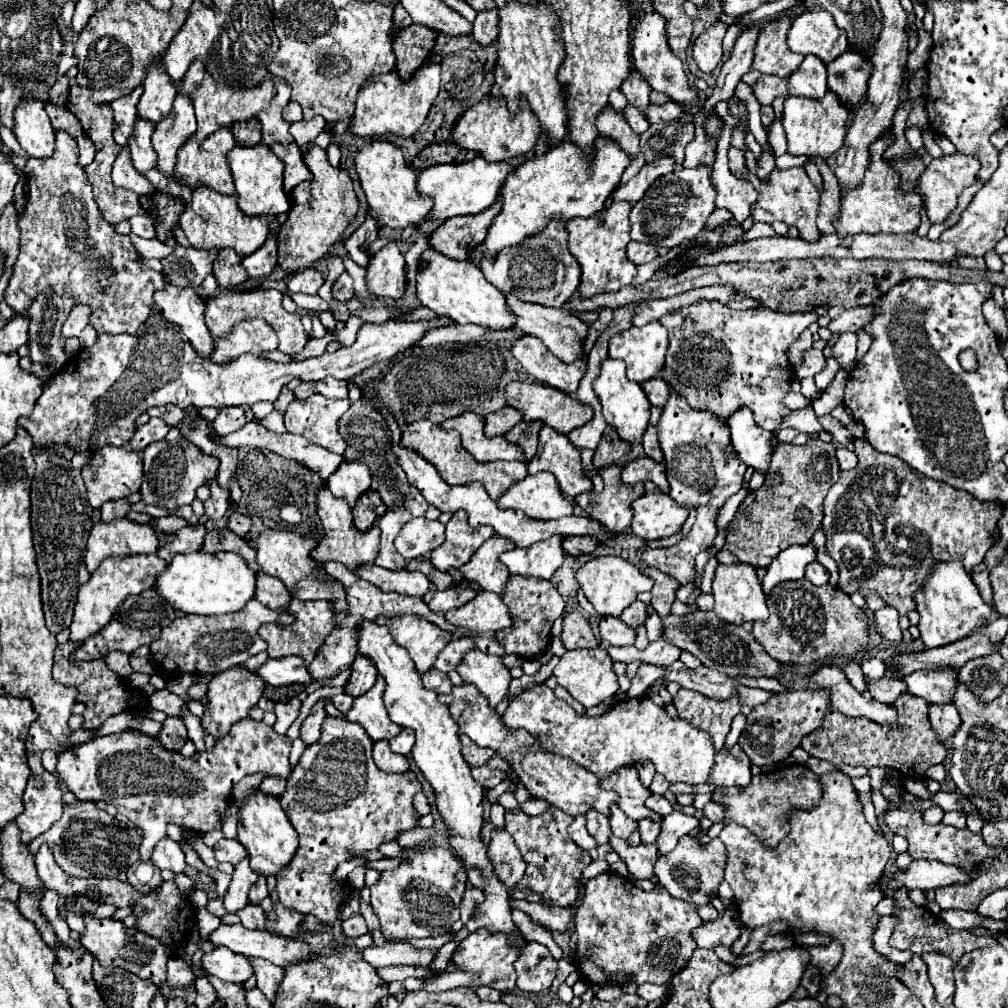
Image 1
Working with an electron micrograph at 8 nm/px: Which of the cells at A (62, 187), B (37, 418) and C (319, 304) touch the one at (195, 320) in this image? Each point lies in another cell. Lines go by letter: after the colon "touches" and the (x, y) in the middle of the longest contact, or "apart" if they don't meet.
A: touches (156, 291)
B: touches (183, 333)
C: apart

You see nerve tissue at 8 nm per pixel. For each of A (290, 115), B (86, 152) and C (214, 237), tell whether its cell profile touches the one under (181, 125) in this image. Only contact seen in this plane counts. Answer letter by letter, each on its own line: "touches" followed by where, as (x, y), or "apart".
A: apart
B: apart
C: apart

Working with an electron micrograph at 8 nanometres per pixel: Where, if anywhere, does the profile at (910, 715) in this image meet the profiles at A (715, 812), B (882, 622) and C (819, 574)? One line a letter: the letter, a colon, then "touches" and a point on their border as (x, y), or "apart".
A: apart
B: apart
C: apart

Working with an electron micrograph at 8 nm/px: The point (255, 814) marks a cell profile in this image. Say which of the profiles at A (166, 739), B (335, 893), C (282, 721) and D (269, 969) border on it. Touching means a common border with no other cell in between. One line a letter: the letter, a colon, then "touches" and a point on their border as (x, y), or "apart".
A: apart
B: touches (293, 829)
C: apart
D: apart

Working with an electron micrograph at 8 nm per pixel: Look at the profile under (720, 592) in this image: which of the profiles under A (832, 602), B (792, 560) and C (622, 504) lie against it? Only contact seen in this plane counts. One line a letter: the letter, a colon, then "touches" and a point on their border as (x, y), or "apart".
A: touches (767, 609)
B: touches (762, 588)
C: apart

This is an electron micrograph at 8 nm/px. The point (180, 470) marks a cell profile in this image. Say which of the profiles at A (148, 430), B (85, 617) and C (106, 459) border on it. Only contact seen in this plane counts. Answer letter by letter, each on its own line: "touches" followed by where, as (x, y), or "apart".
A: touches (150, 443)
B: apart
C: touches (142, 470)

